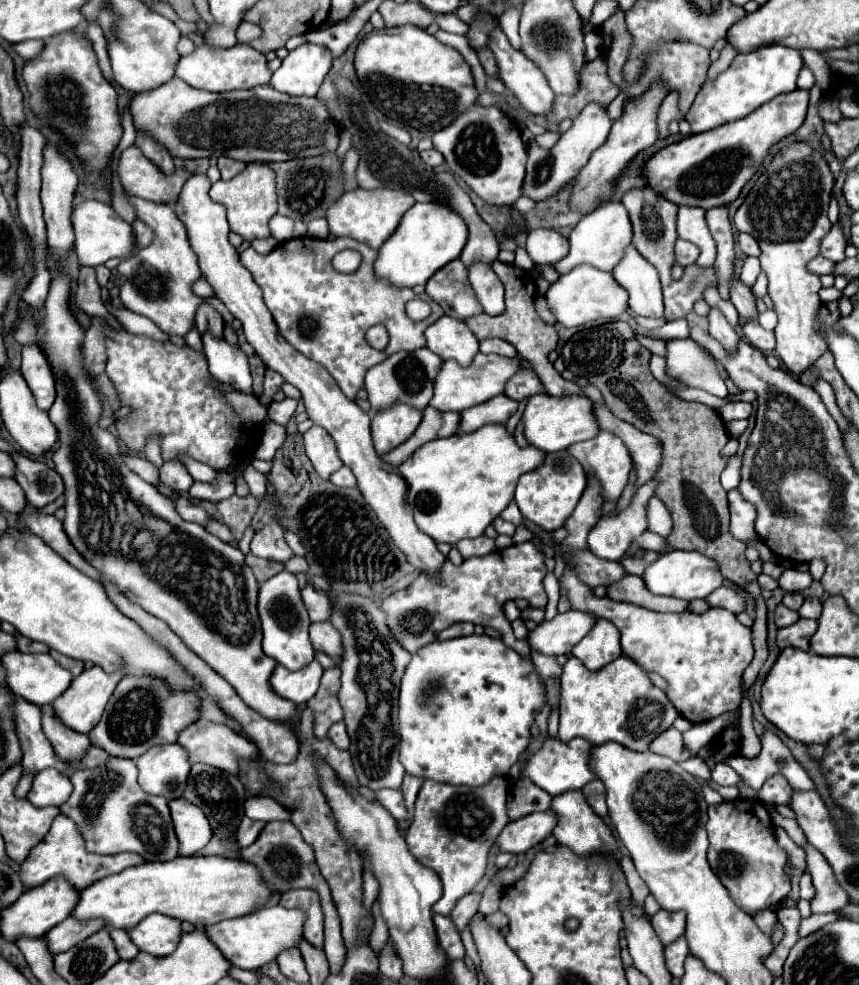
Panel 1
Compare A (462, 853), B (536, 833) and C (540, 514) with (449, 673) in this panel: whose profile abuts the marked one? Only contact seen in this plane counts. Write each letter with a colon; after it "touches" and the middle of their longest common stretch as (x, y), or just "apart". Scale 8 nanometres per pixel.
A: touches (464, 785)
B: apart
C: apart

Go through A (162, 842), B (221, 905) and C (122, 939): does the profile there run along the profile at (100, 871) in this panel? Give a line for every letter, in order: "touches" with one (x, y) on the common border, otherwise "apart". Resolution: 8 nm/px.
A: touches (98, 853)
B: touches (111, 874)
C: apart

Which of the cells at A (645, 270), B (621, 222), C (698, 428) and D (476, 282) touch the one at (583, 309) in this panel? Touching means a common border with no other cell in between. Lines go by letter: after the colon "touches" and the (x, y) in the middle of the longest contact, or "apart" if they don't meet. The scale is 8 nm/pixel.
A: touches (622, 287)
B: touches (589, 265)
C: touches (598, 323)
D: apart

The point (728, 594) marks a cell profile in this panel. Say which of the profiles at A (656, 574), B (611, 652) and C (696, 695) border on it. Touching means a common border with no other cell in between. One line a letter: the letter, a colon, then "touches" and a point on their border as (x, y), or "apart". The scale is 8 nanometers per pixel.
A: touches (713, 590)
B: apart
C: touches (724, 608)

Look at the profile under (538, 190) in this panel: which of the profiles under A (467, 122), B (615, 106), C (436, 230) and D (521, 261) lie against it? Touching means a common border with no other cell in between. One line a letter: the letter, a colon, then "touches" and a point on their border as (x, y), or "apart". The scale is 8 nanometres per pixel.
A: touches (526, 161)
B: touches (608, 115)
C: apart
D: apart

